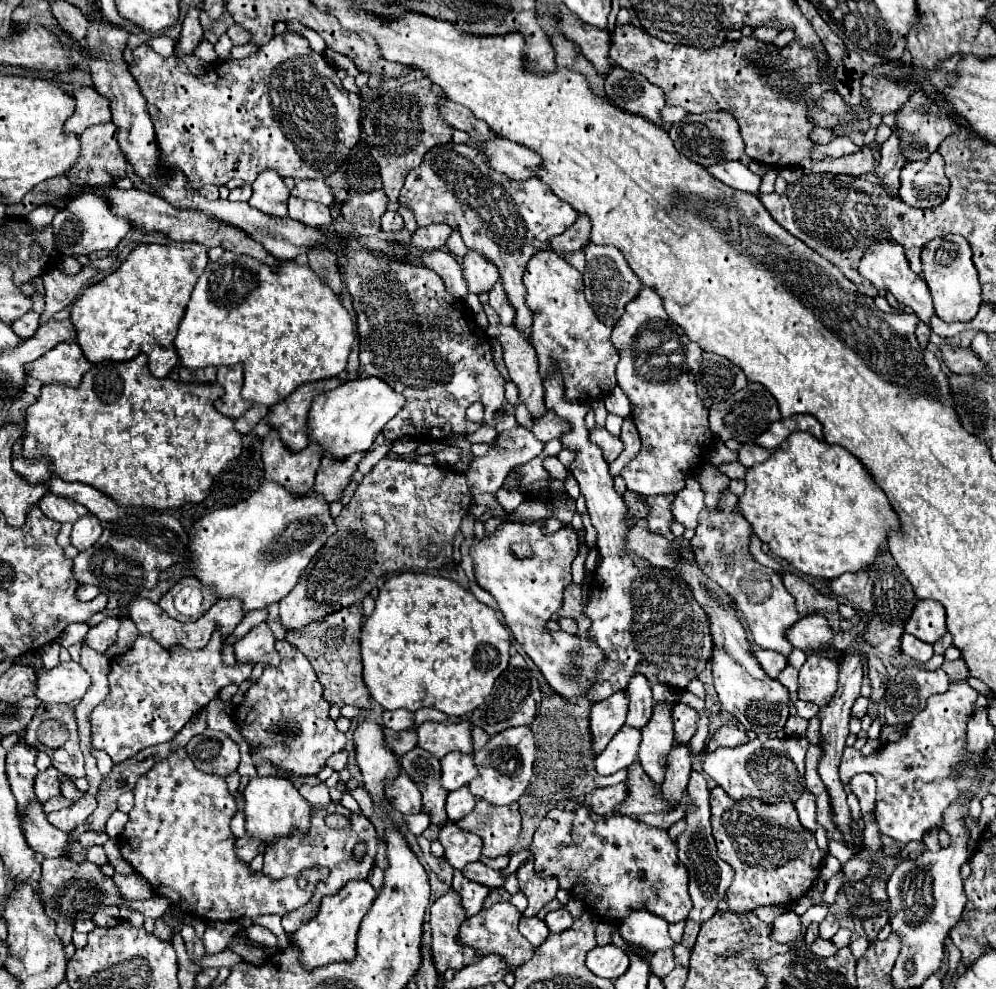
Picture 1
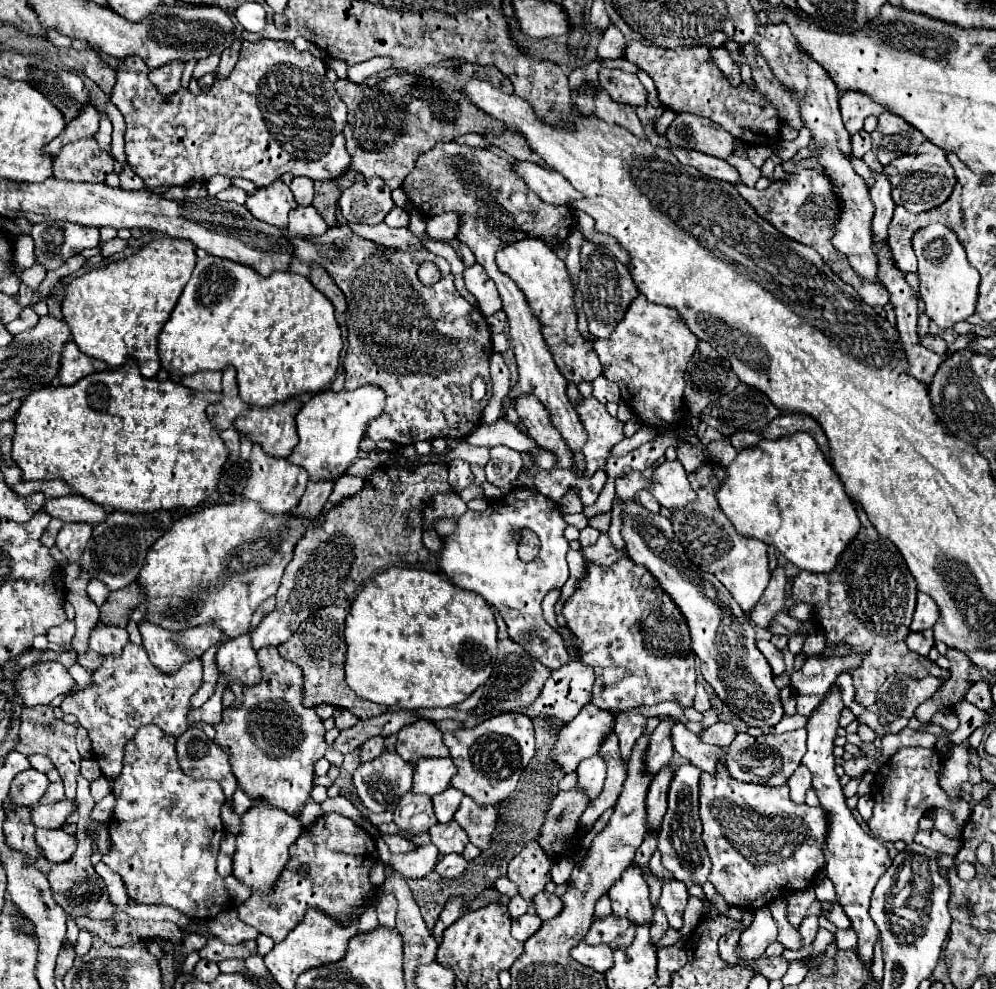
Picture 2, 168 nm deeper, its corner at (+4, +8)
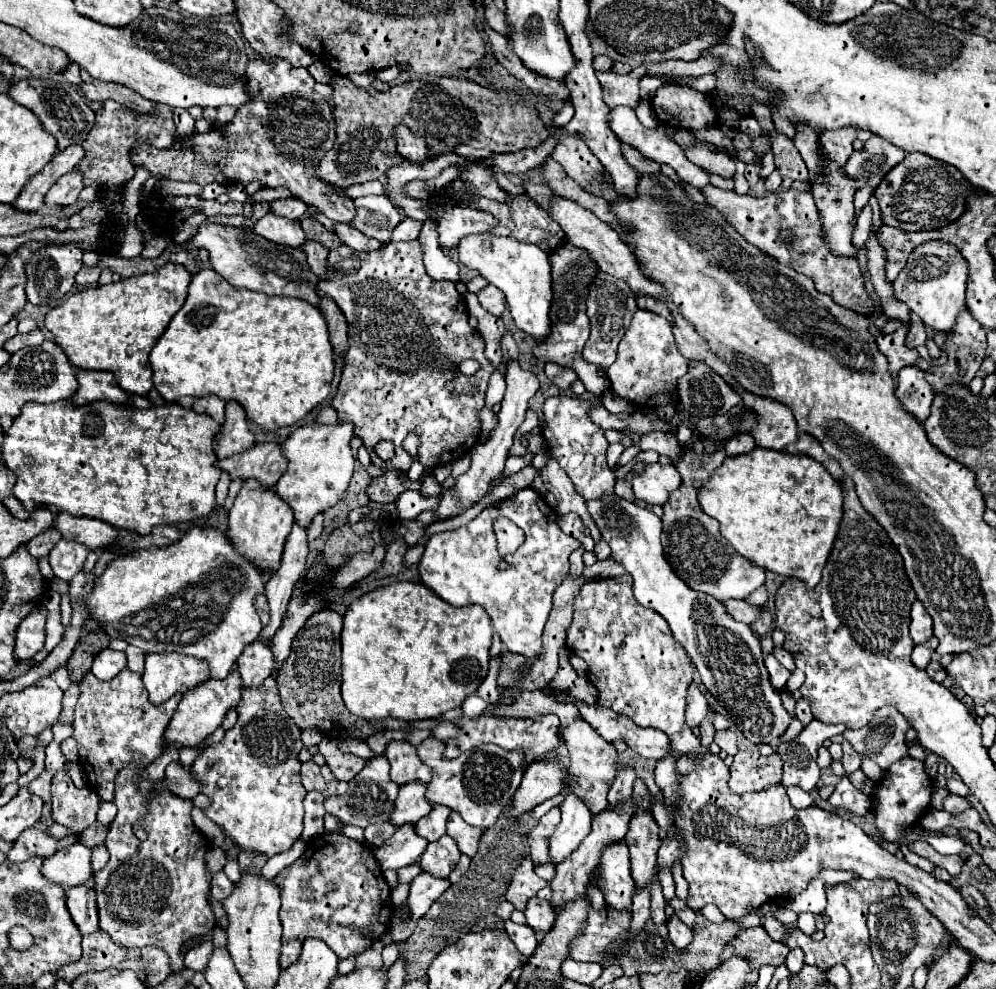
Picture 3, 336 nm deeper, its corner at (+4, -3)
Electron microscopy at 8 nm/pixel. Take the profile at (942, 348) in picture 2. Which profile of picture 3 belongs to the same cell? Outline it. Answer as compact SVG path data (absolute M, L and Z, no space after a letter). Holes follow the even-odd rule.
M897 328L893 334L879 334L877 344L879 344L879 350L889 358L889 370L893 374L897 374L903 366L919 360L919 352L911 350L905 344L905 330L903 328Z

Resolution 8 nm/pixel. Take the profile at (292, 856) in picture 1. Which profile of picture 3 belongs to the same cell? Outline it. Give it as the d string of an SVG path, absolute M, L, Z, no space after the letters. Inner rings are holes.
M339 832L321 834L309 844L299 860L281 870L275 878L281 886L281 968L291 966L297 960L305 938L321 938L339 958L347 958L365 952L375 940L381 940L383 934L391 930L391 888L367 844Z

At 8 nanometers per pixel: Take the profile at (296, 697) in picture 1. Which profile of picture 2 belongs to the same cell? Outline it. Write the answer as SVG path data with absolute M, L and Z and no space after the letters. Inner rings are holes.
M265 647L257 651L257 659L261 663L261 681L255 687L243 689L243 703L239 709L225 709L223 721L215 727L217 737L215 743L227 751L231 771L239 783L239 789L251 801L267 801L273 807L285 809L285 813L299 817L309 791L313 789L313 765L317 759L325 755L325 729L323 721L317 717L315 709L303 707L303 677L301 669L289 661L285 661L275 647Z

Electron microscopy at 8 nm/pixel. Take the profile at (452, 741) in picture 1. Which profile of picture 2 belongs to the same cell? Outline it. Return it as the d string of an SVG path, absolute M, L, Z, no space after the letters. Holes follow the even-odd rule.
M419 719L413 725L405 725L397 733L395 751L407 763L421 757L447 757L449 751L441 741L441 731L427 719Z

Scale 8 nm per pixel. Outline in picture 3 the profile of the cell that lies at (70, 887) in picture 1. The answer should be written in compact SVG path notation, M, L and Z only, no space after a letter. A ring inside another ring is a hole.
M73 886L65 892L67 910L71 920L81 930L81 934L91 934L99 928L99 912L97 912L97 894L89 886Z

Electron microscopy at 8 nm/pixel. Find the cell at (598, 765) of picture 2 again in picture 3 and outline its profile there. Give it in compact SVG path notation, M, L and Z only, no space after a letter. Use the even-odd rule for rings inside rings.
M567 794L565 802L561 804L561 822L551 836L551 860L555 864L563 862L591 832L593 814L589 812L587 804L577 794Z

